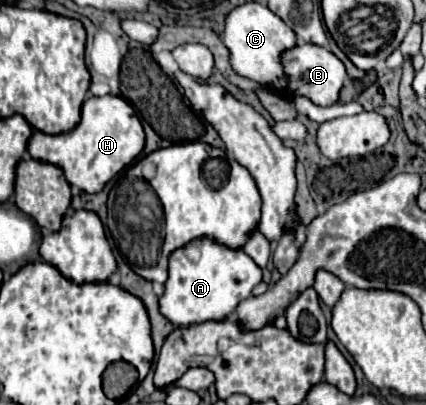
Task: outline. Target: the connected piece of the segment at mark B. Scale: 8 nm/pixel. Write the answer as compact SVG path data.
M296 44L294 48L284 50L280 60L288 78L288 90L294 96L306 96L318 106L332 106L338 102L338 92L346 80L346 68L330 50L316 44Z

